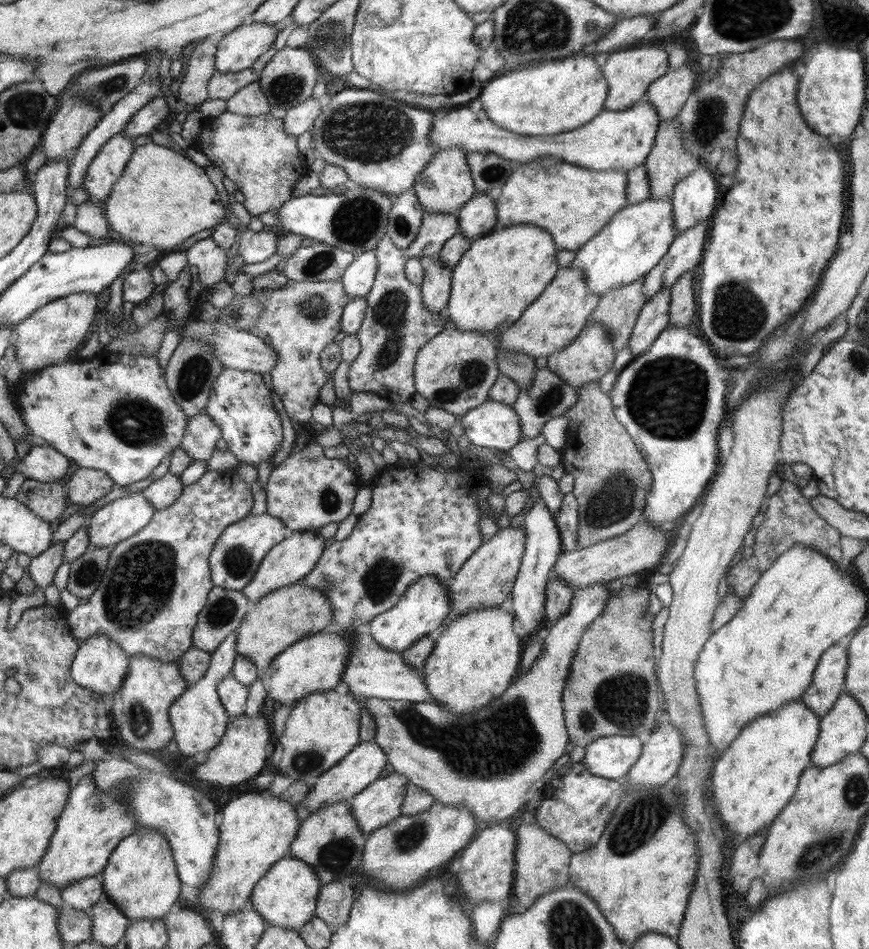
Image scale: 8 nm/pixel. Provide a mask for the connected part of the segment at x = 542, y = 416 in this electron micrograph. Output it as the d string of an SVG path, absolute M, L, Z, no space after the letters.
M548 366L542 370L536 368L536 373L532 385L524 391L519 391L516 403L513 405L521 424L521 440L536 438L540 435L540 429L548 420L565 412L578 402L577 389L569 386L563 378L552 373Z

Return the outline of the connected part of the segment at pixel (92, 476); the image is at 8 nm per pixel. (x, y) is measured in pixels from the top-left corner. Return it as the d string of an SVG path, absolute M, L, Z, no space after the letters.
M78 468L66 486L69 503L90 506L96 500L106 496L115 482L104 471Z

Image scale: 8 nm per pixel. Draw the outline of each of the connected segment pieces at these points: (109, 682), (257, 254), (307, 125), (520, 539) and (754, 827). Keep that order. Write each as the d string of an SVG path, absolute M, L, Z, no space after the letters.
M105 634L79 643L71 664L71 679L98 694L114 694L125 679L130 657Z
M247 225L238 232L240 242L238 250L245 264L256 264L268 260L277 250L278 237L267 229L259 232L251 231Z
M308 97L302 104L298 104L298 106L287 111L283 118L286 135L298 137L305 132L311 131L314 120L321 113L322 102L325 99L326 97L320 100Z
M508 527L499 531L468 558L447 585L452 612L435 634L440 634L446 623L458 617L482 609L482 606L500 607L506 596L512 592L525 551L525 530L522 527Z
M801 698L775 712L759 715L712 763L711 788L718 816L730 836L739 842L768 829L790 803L800 775L810 766L811 752L820 734L820 721Z

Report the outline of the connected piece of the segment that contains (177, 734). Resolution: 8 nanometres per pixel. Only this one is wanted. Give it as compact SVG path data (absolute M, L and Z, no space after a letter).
M236 631L229 634L225 638L225 641L212 652L211 661L204 676L189 685L170 705L169 719L174 729L174 742L176 742L178 750L180 750L184 756L193 756L196 752L209 751L220 742L221 736L224 736L227 724L230 720L217 693L217 686L232 670L237 655L235 649L236 639Z

